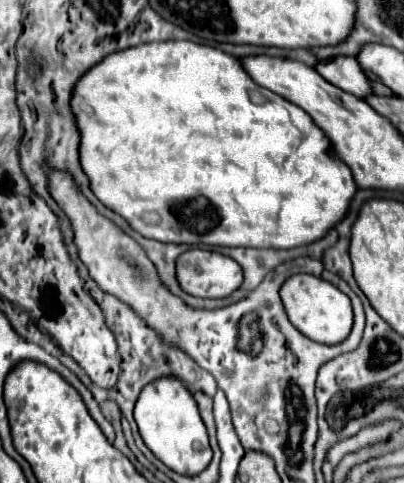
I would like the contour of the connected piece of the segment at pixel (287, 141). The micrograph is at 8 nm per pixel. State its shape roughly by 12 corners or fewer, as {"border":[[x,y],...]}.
{"border":[[151,42],[71,100],[145,238],[289,250],[357,194],[219,48]]}

